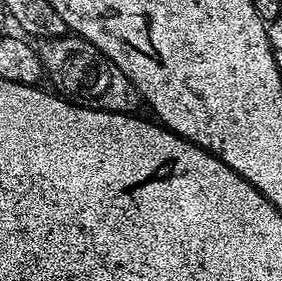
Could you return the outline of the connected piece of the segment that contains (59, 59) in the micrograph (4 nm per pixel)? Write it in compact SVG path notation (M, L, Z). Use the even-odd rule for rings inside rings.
M65 33L57 39L43 40L38 52L47 82L52 82L51 86L68 102L123 115L141 110L142 100L134 81L130 81L130 77L126 77L126 73L122 73L122 69L118 69L118 65L114 65L114 61L107 59L97 47L90 45L90 41Z

